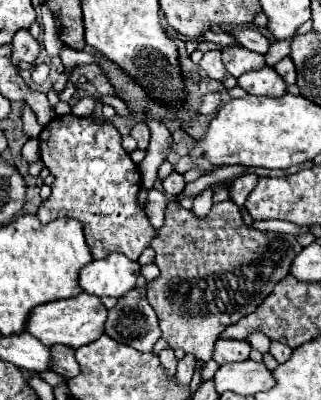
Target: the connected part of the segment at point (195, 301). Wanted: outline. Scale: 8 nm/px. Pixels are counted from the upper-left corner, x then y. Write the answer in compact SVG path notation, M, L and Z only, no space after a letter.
M178 201L168 203L164 227L158 231L158 237L154 237L150 245L152 245L154 251L156 251L154 263L156 263L158 269L160 269L160 277L148 283L148 303L152 305L152 309L154 309L156 317L158 317L158 323L160 323L160 329L162 329L162 337L168 341L168 345L170 345L172 349L184 349L184 353L194 353L196 359L200 359L200 361L210 361L210 359L212 359L212 349L214 349L214 343L216 343L216 339L220 337L220 333L222 333L228 325L234 325L234 323L238 323L242 317L246 317L248 313L252 313L252 311L268 297L268 293L274 289L274 285L290 273L290 265L292 265L294 257L302 251L302 247L298 245L298 241L296 241L294 235L262 233L262 231L258 231L258 229L254 229L254 227L248 227L248 225L242 225L242 227L240 227L238 205L232 203L232 201L224 201L224 203L214 205L212 211L208 213L208 217L204 217L204 219L198 219L198 217L194 217L190 211L182 209Z

